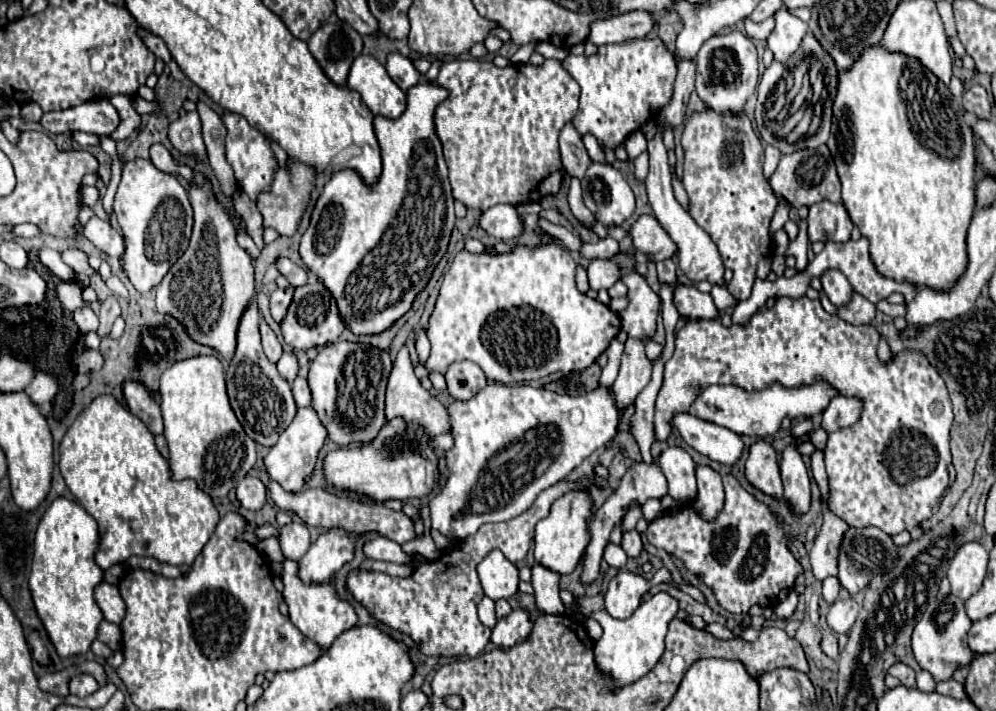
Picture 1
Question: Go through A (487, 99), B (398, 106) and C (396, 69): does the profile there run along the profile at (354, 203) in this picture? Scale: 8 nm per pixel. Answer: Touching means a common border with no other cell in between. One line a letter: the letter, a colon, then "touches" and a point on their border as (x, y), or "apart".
A: touches (440, 141)
B: touches (400, 115)
C: touches (414, 85)

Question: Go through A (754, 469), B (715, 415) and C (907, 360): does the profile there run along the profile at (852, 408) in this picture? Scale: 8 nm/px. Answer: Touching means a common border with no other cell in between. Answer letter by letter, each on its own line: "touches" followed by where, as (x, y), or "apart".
A: apart
B: touches (829, 403)
C: touches (860, 413)

